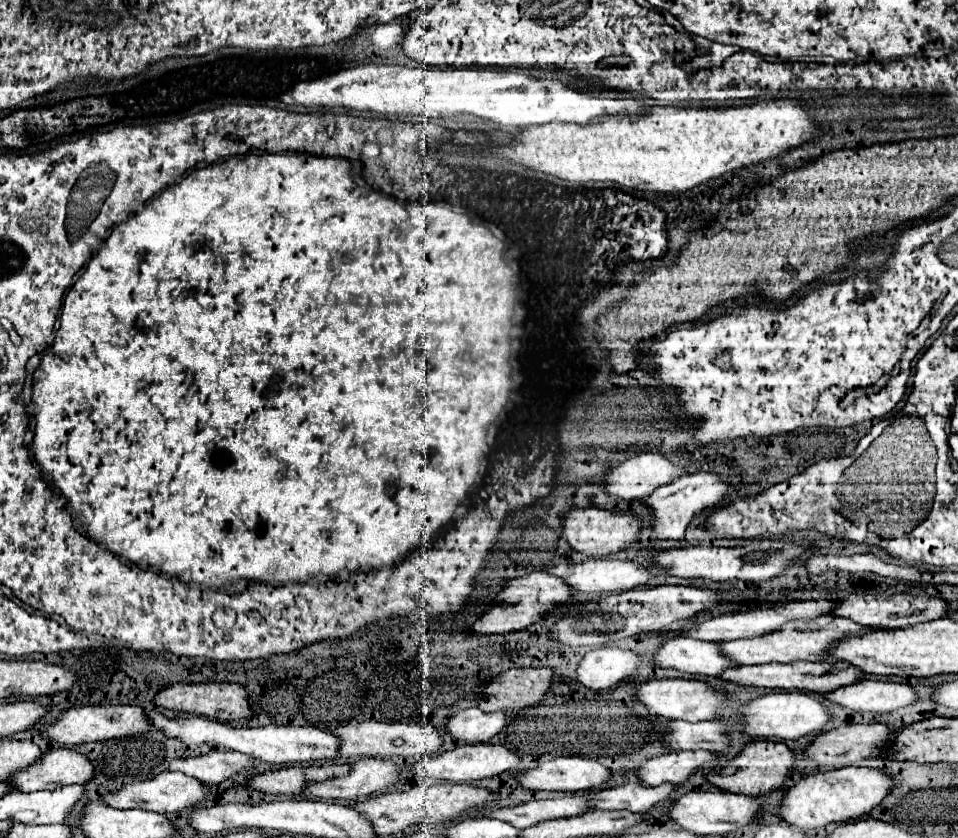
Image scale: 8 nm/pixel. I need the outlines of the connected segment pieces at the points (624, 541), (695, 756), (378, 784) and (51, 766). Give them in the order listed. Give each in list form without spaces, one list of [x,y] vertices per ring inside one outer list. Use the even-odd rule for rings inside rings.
[[[575,508],[565,514],[563,518],[563,530],[565,530],[565,540],[569,546],[585,556],[607,556],[623,550],[631,542],[637,542],[641,534],[641,520],[635,518],[629,512],[609,512],[601,508]]]
[[[705,750],[697,752],[675,752],[675,754],[661,754],[645,764],[637,766],[637,778],[645,786],[659,786],[663,782],[671,784],[681,784],[685,782],[693,772],[697,772],[703,766],[717,764],[721,756]]]
[[[361,758],[341,778],[329,778],[323,782],[311,782],[303,788],[303,796],[317,800],[359,800],[371,794],[379,794],[385,788],[397,784],[399,766],[391,760]]]
[[[49,750],[37,764],[23,772],[13,772],[7,784],[21,792],[53,790],[67,784],[85,784],[93,776],[91,762],[75,750]]]

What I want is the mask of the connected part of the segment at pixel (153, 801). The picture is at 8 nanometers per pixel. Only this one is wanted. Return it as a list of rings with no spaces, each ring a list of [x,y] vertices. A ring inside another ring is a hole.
[[[161,772],[159,776],[155,776],[153,780],[145,780],[145,782],[133,782],[133,784],[127,784],[115,792],[107,792],[103,796],[103,802],[107,806],[113,806],[113,808],[119,808],[119,810],[129,810],[129,808],[143,808],[143,810],[151,810],[151,812],[157,812],[157,814],[169,814],[169,812],[179,812],[183,808],[189,808],[189,806],[195,806],[199,800],[205,800],[207,798],[207,788],[195,780],[195,778],[189,778],[181,772]]]

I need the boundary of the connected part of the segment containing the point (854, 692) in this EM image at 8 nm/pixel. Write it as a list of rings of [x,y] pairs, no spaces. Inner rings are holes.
[[[857,680],[849,686],[837,688],[833,692],[823,694],[833,704],[847,708],[851,714],[879,714],[893,712],[917,700],[913,686],[909,684],[893,684],[893,682],[875,682],[875,680]]]

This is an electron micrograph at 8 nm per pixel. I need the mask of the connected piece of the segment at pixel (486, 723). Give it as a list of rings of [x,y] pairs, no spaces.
[[[467,708],[447,716],[445,732],[449,732],[455,740],[465,740],[475,744],[491,740],[497,732],[503,730],[503,726],[507,726],[505,712],[485,714],[479,708]]]

